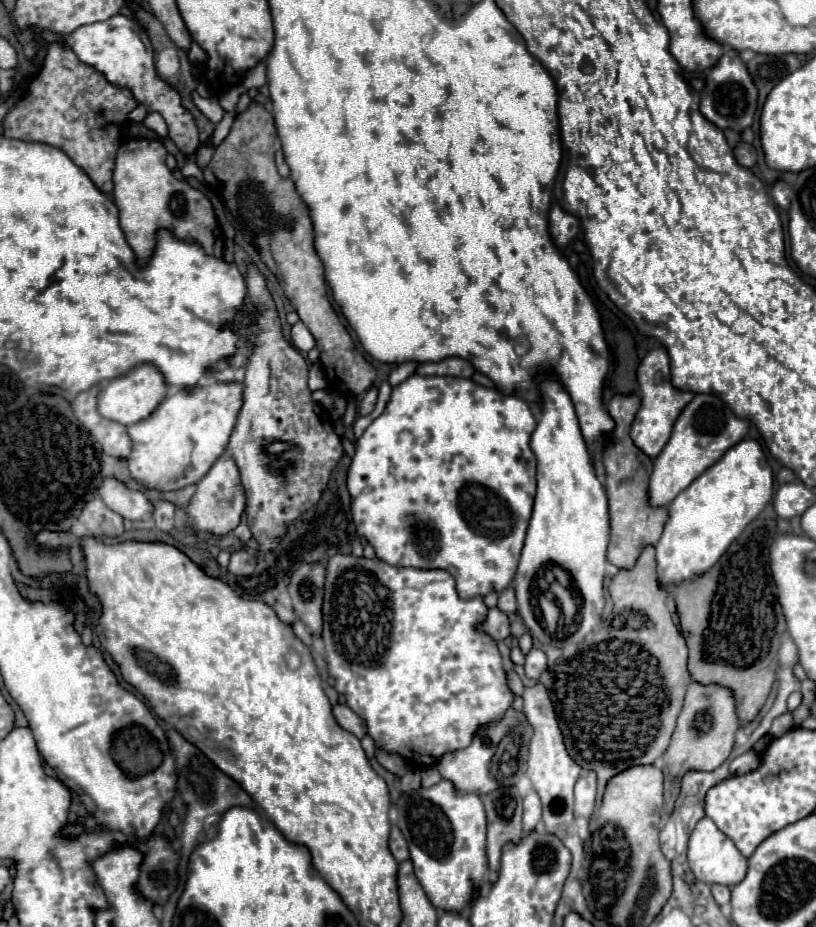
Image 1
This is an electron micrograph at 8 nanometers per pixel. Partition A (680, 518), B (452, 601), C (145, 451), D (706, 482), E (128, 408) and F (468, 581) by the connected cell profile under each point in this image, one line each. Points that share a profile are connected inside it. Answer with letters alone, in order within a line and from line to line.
A D
B
C
E
F

